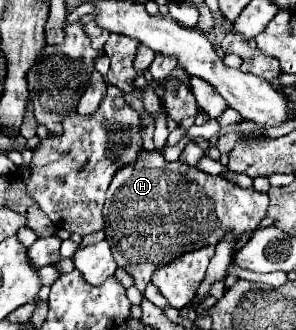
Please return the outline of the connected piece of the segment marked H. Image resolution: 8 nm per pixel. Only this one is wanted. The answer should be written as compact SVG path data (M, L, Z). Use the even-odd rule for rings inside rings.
M141 148L135 164L127 164L127 166L119 168L119 172L115 172L115 176L113 176L113 182L107 192L107 210L105 210L105 228L103 230L105 230L105 240L111 246L117 266L123 268L135 280L135 286L139 288L139 292L145 292L147 284L151 282L151 274L161 264L167 264L173 258L177 258L185 252L191 252L195 248L215 246L225 232L233 232L235 236L239 236L241 232L255 230L259 226L259 222L265 218L267 206L269 206L267 194L255 192L253 188L243 190L237 184L225 180L223 176L205 174L199 168L187 166L179 160L167 162L161 152L157 152L157 150L149 152L149 150ZM111 196L117 202L115 208L109 206Z

